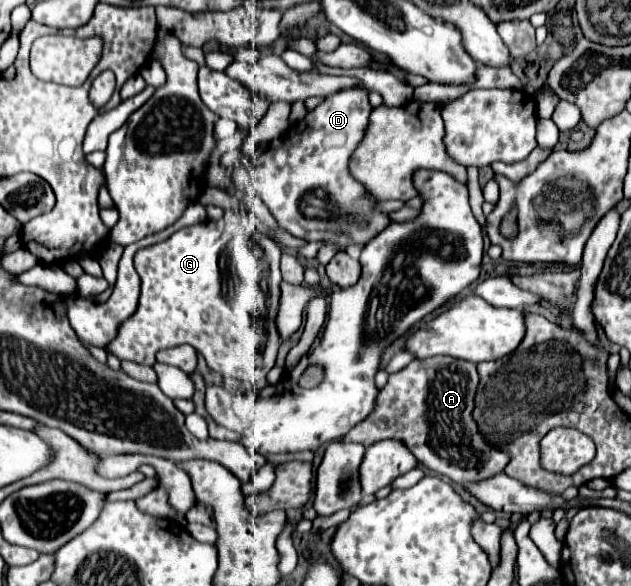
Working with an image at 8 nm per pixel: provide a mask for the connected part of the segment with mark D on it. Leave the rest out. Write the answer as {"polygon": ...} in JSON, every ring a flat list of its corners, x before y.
{"polygon":[[366,88,342,90,340,94,332,94,318,108,308,112,308,116,302,122,286,130,280,142,268,144,252,160,252,186,260,194,260,198,264,200,264,204,268,206,282,230,308,242,326,240,328,244,340,244,342,248,348,248,354,244,364,246,370,238,374,238,374,234,378,234,390,224,388,216,376,210,376,200,370,198,362,190,362,186,354,182,354,178,350,178,348,172,348,156,354,152,354,146,358,146,358,142,362,140,370,112,372,106,368,102]]}

